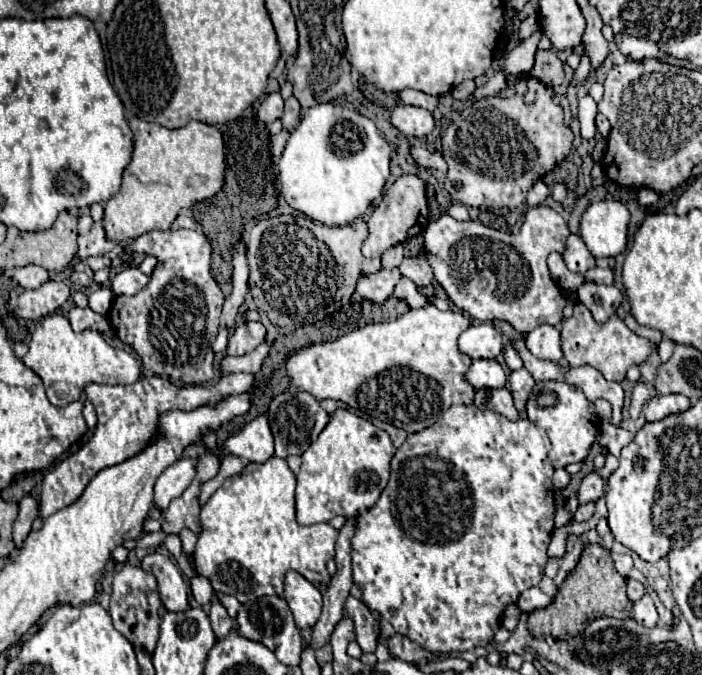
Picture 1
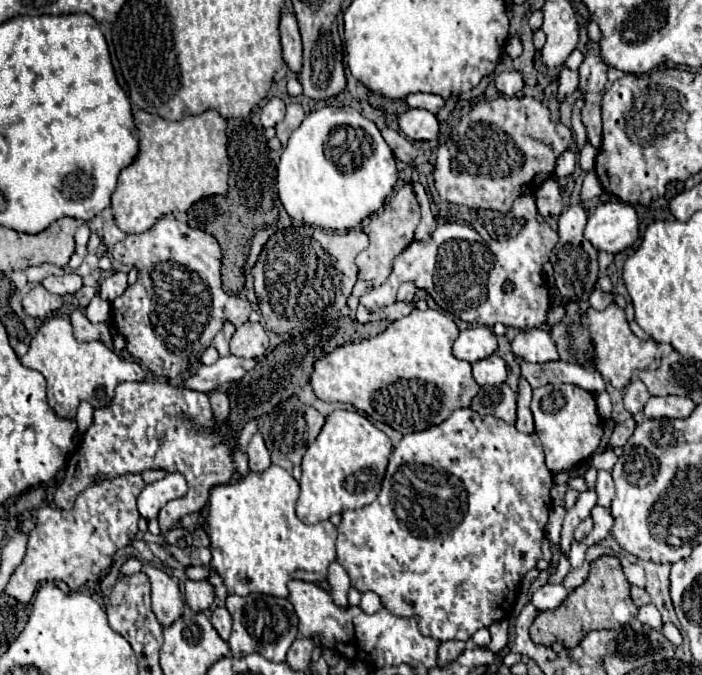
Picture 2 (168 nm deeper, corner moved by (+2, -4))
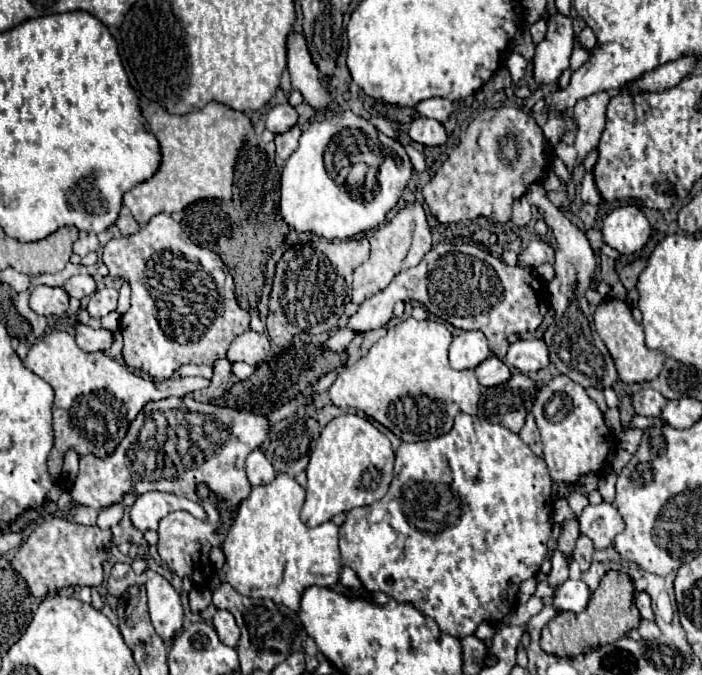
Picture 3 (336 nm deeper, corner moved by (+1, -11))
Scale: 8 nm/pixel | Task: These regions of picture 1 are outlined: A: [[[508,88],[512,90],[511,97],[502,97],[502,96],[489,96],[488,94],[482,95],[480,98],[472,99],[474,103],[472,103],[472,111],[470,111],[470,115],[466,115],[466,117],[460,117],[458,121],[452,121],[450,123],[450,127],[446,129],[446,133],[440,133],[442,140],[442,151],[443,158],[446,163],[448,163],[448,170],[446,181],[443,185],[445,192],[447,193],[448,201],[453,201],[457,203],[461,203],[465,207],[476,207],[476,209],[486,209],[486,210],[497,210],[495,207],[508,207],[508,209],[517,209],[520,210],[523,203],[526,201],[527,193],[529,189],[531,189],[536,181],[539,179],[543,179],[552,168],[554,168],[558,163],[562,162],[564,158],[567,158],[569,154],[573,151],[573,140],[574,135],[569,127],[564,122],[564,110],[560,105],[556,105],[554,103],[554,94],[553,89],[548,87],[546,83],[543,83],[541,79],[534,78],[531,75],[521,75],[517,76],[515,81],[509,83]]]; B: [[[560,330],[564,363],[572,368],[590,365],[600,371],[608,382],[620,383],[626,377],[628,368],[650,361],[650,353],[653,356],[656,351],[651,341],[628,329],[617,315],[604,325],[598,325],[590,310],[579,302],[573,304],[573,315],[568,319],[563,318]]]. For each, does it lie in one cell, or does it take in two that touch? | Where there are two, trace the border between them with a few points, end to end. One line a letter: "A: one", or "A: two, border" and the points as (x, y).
A: one
B: one

